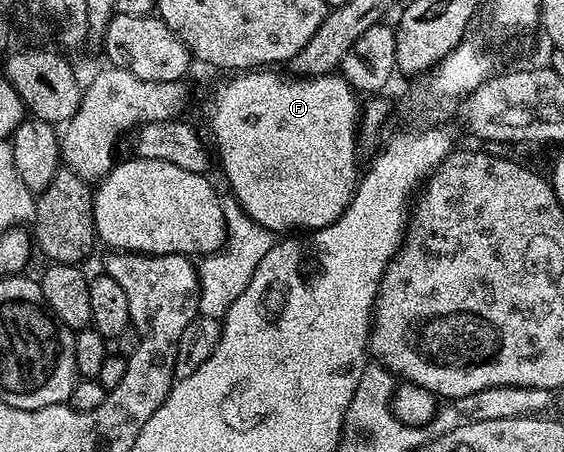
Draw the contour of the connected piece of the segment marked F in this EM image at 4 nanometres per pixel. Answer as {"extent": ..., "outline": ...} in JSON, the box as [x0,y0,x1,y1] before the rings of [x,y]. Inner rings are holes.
{"extent":[212,70,362,234],"outline":[[[240,70],[229,76],[232,77],[230,77],[229,80],[222,81],[212,92],[212,140],[216,143],[216,152],[214,148],[214,156],[215,159],[216,156],[220,159],[220,168],[224,171],[225,178],[228,179],[227,191],[238,201],[244,213],[247,214],[251,220],[258,222],[263,228],[268,228],[274,234],[292,234],[297,230],[315,230],[318,228],[325,228],[327,224],[335,222],[335,220],[344,213],[348,203],[352,201],[352,195],[355,194],[356,185],[358,183],[358,170],[356,172],[356,132],[358,136],[358,129],[362,124],[362,100],[356,89],[352,88],[350,82],[344,80],[343,76],[339,74],[325,74],[322,76],[297,76],[286,74],[286,76],[283,76],[280,70]]]}

